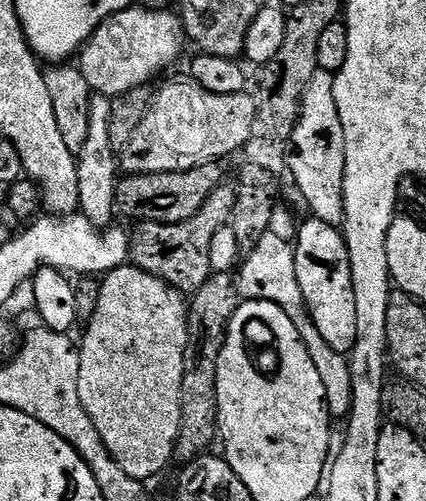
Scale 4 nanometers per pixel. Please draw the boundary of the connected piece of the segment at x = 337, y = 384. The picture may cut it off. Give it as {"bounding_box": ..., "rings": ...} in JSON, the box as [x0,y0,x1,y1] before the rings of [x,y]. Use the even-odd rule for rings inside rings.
{"bounding_box":[235,229,354,420],"rings":[[[269,229],[256,242],[254,249],[243,256],[239,271],[240,275],[235,276],[235,281],[237,289],[240,290],[241,300],[258,299],[261,303],[273,303],[284,310],[286,317],[290,317],[290,321],[294,321],[294,325],[310,353],[310,361],[314,361],[316,375],[322,377],[322,389],[326,389],[326,405],[329,416],[333,420],[343,420],[354,401],[354,388],[350,385],[350,365],[345,356],[330,349],[326,337],[322,337],[322,333],[318,333],[318,329],[314,325],[312,315],[302,297],[302,285],[298,285],[295,246],[289,240],[287,243],[276,232],[276,229]]]}

